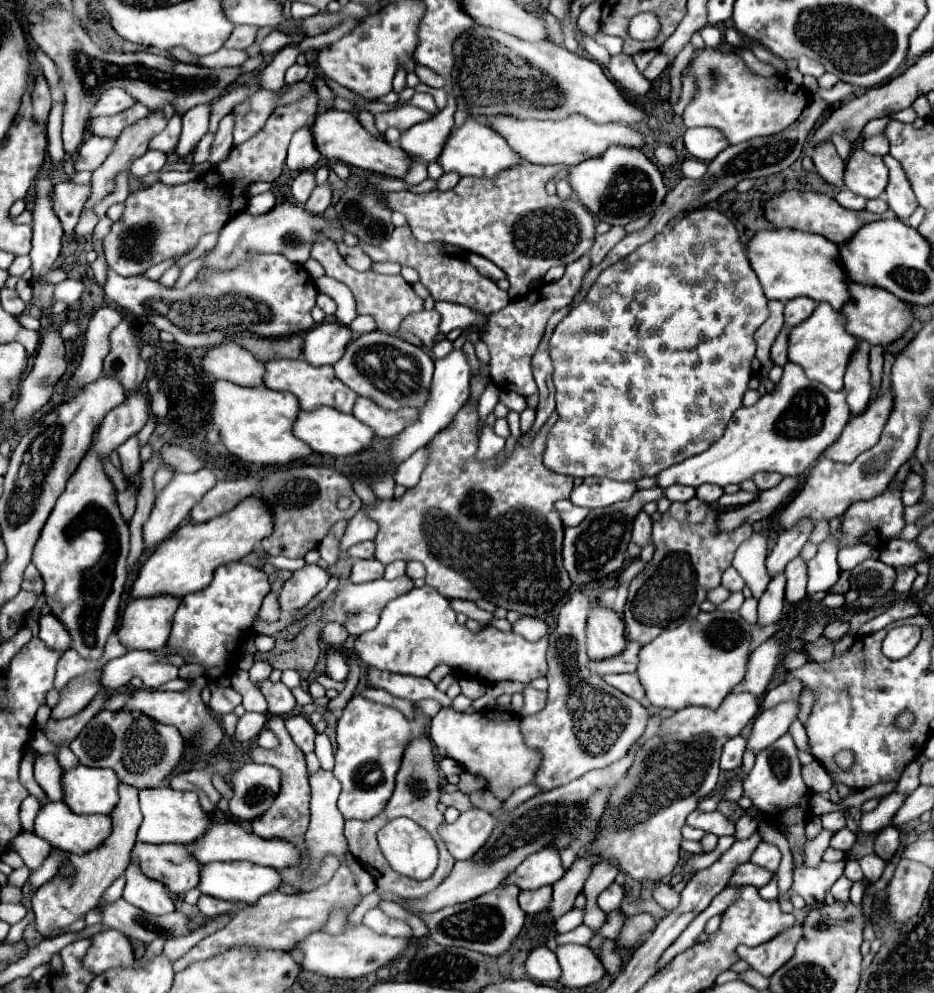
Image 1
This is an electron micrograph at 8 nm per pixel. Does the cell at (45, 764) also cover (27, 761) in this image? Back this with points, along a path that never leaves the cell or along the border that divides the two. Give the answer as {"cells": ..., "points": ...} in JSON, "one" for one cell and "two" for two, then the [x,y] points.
{"cells":"two","points":[[37,754],[36,761],[34,761],[34,777],[36,778],[36,783],[42,788],[42,791],[44,791],[47,800]]}

